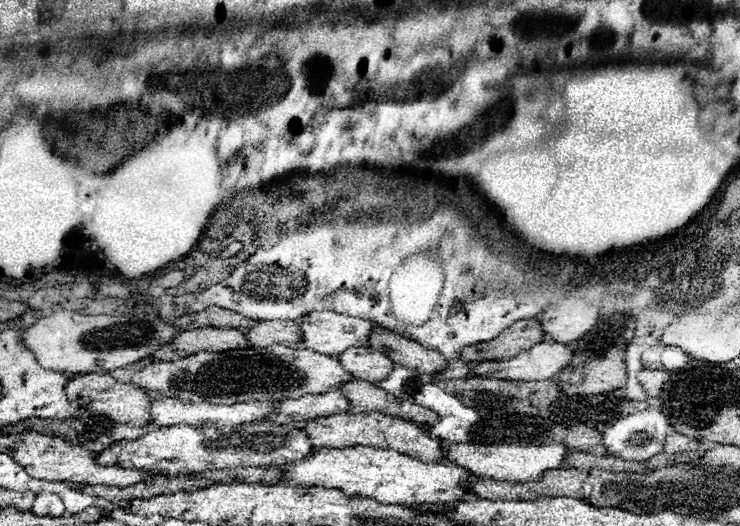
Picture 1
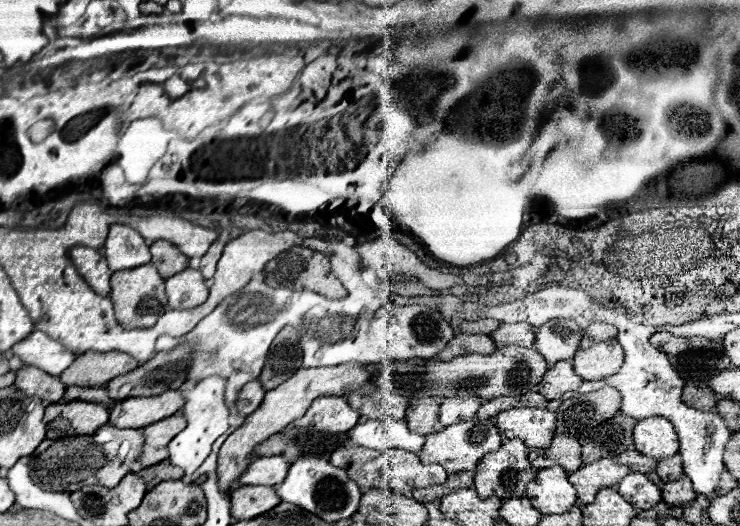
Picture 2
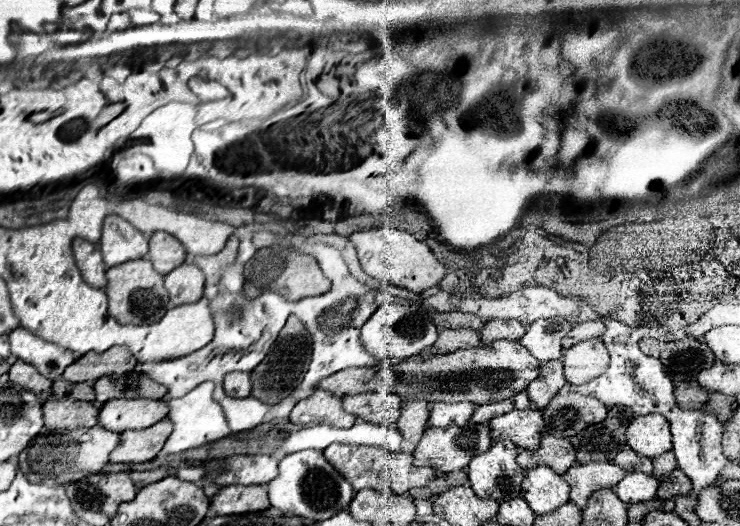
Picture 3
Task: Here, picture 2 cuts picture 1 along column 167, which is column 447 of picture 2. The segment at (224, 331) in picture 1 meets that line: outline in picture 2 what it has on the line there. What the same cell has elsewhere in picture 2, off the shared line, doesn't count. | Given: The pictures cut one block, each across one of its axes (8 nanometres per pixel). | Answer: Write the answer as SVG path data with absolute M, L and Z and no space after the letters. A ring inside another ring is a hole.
M458 334L448 342L444 352L440 352L440 358L448 360L460 354L492 354L492 350L496 350L496 346L488 334Z

